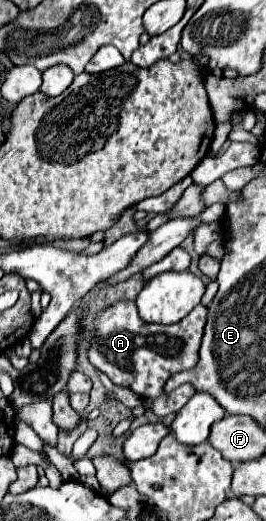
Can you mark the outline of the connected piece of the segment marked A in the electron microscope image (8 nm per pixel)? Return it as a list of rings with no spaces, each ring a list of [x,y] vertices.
[[[116,300],[108,308],[100,310],[94,318],[94,334],[88,346],[88,360],[94,368],[102,372],[114,372],[116,384],[130,388],[140,398],[152,400],[150,410],[156,416],[168,416],[182,408],[182,404],[192,397],[196,390],[189,383],[184,384],[170,394],[164,394],[166,380],[186,368],[192,368],[198,362],[200,340],[206,324],[206,306],[196,306],[186,318],[176,324],[148,324],[138,312],[136,304],[130,300]]]

